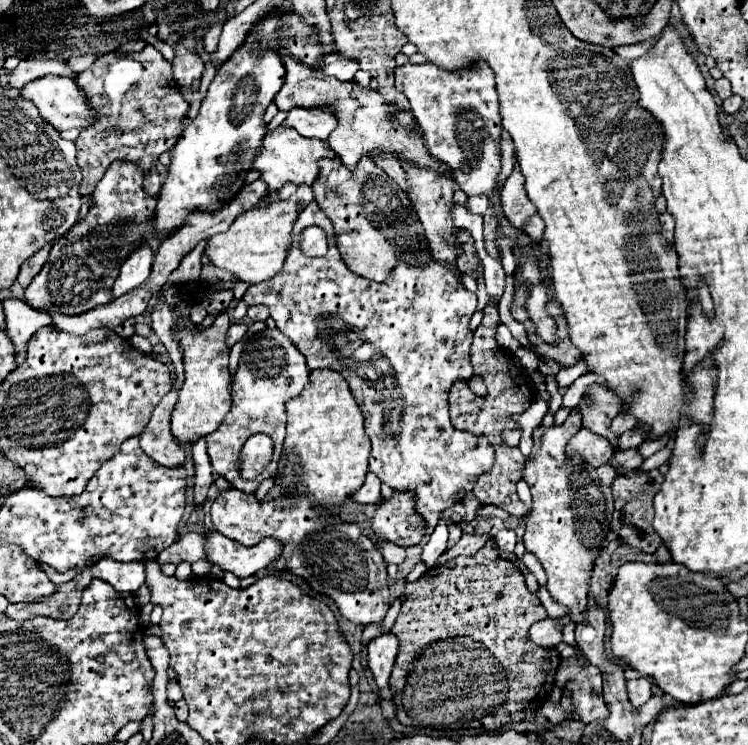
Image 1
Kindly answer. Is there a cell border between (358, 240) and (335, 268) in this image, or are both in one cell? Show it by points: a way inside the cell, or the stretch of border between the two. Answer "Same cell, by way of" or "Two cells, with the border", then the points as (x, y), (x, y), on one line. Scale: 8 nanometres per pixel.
Two cells, with the border (327, 216), (330, 222), (333, 222), (334, 238), (336, 238), (336, 244), (345, 265), (354, 274), (362, 275), (376, 282)

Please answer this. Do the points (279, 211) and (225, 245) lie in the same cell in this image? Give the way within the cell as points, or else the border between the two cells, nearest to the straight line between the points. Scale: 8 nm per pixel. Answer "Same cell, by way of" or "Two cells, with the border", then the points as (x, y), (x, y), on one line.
Same cell, by way of (252, 229)

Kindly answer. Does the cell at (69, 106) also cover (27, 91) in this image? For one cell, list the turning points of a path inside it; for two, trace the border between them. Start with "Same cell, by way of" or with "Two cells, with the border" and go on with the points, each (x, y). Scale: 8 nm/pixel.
Same cell, by way of (58, 99)

